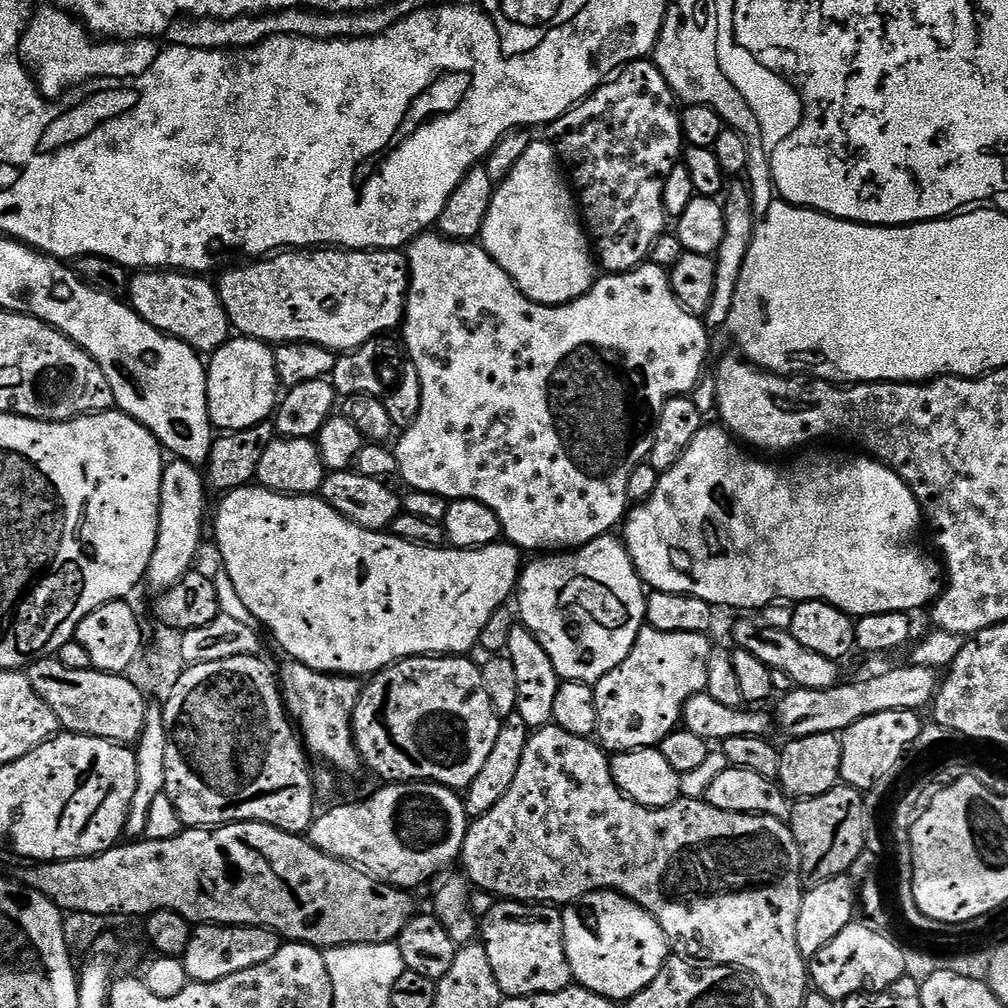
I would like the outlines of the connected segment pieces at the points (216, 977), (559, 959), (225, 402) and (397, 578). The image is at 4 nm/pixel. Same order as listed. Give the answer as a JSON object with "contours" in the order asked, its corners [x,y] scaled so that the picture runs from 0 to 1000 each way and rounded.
{"contours":[[[[208,917],[195,920],[191,924],[181,951],[188,973],[207,976],[216,974],[228,966],[236,966],[236,962],[248,962],[248,958],[260,958],[260,954],[265,954],[266,951],[272,950],[272,946],[276,946],[279,936],[279,929],[266,921]]],[[[497,892],[478,910],[478,936],[501,989],[550,986],[568,975],[560,938],[560,911],[552,899]]],[[[235,332],[226,336],[214,349],[209,350],[204,361],[206,371],[206,411],[205,416],[219,430],[244,427],[253,421],[261,421],[276,404],[276,390],[280,382],[274,370],[274,351],[267,342],[247,333]]],[[[247,482],[231,484],[221,493],[218,505],[214,508],[214,540],[218,543],[218,552],[222,555],[222,563],[226,566],[226,575],[234,586],[242,603],[251,611],[255,620],[263,619],[270,626],[272,634],[278,638],[283,652],[300,657],[313,667],[328,667],[334,671],[352,671],[365,673],[385,663],[394,655],[404,655],[407,651],[460,651],[469,642],[475,640],[476,630],[486,617],[486,609],[490,605],[501,602],[504,594],[509,594],[516,578],[518,566],[517,545],[503,538],[483,540],[477,544],[450,544],[438,542],[424,544],[411,538],[403,538],[399,534],[384,527],[368,528],[351,518],[344,516],[335,506],[331,506],[316,491],[288,492],[284,488],[270,488],[266,484]]]]}

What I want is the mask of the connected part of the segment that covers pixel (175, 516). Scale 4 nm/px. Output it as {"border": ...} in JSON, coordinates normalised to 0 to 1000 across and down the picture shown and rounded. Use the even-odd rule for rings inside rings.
{"border":[[[172,455],[164,459],[161,470],[161,490],[159,491],[159,513],[157,514],[157,538],[153,550],[149,554],[149,562],[145,568],[146,578],[151,578],[155,585],[171,583],[186,567],[191,566],[194,551],[198,548],[198,535],[202,532],[202,488],[204,476],[194,465],[189,456]]]}

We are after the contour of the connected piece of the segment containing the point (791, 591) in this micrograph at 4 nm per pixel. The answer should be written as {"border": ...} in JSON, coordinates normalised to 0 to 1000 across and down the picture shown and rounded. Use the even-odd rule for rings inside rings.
{"border":[[[699,423],[692,427],[692,431],[688,433],[688,438],[685,438],[683,445],[677,450],[677,454],[671,461],[665,466],[655,469],[655,477],[653,482],[649,482],[649,490],[645,490],[645,494],[641,497],[632,499],[630,503],[626,505],[620,511],[617,517],[617,535],[621,543],[623,543],[623,549],[625,554],[629,558],[631,563],[631,568],[635,570],[636,575],[644,584],[653,587],[664,587],[665,589],[681,589],[682,591],[688,591],[688,593],[696,593],[701,599],[707,601],[713,601],[715,599],[718,603],[751,603],[751,605],[757,605],[763,601],[769,600],[771,597],[793,597],[796,595],[818,595],[820,599],[826,599],[829,603],[835,604],[836,607],[841,608],[846,613],[852,613],[855,611],[862,611],[863,609],[879,609],[880,607],[900,607],[902,609],[908,608],[908,603],[920,604],[922,600],[928,596],[929,592],[933,590],[935,586],[935,560],[928,551],[920,552],[919,549],[913,545],[913,540],[909,537],[909,531],[912,530],[913,524],[915,528],[915,509],[913,506],[913,500],[907,494],[907,490],[903,486],[903,482],[899,482],[899,478],[895,478],[895,474],[885,464],[880,464],[875,457],[870,456],[860,450],[848,450],[849,452],[836,452],[833,448],[806,448],[810,446],[802,446],[795,456],[790,456],[787,460],[774,460],[769,464],[766,460],[761,460],[758,456],[749,456],[746,452],[741,452],[737,448],[739,445],[735,443],[733,439],[728,438],[728,434],[721,425],[717,423]]]}

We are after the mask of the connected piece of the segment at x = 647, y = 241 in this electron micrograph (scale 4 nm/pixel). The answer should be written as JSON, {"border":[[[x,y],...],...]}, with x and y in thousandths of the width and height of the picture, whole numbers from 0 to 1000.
{"border":[[[640,58],[620,63],[614,71],[600,79],[594,87],[589,88],[576,103],[571,103],[565,109],[562,109],[562,113],[558,113],[546,124],[547,142],[551,146],[557,164],[565,176],[566,186],[573,195],[573,209],[577,215],[577,221],[583,231],[583,237],[589,247],[594,265],[600,271],[624,270],[627,266],[632,266],[633,263],[640,261],[646,255],[647,245],[664,225],[665,215],[659,206],[659,186],[661,185],[661,177],[665,177],[665,169],[669,169],[669,165],[676,162],[677,152],[681,146],[677,133],[677,121],[675,120],[676,108],[671,107],[671,103],[673,104],[673,96],[661,81],[661,77],[657,77],[657,69],[653,69],[650,59]]]}

